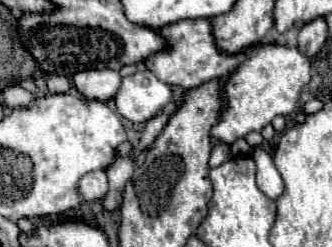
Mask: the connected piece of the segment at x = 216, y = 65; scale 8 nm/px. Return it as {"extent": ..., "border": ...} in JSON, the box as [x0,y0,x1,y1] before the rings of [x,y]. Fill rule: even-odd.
{"extent":[145,19,247,89],"border":[[[193,19],[193,21],[177,21],[173,25],[167,25],[161,35],[167,39],[167,43],[171,45],[169,51],[161,51],[151,55],[145,61],[145,67],[149,71],[153,71],[161,81],[169,83],[169,85],[181,85],[185,89],[195,89],[205,81],[211,79],[221,79],[223,75],[233,73],[243,61],[247,61],[247,51],[241,53],[225,53],[215,45],[215,37],[213,37],[213,25],[211,19]]]}

